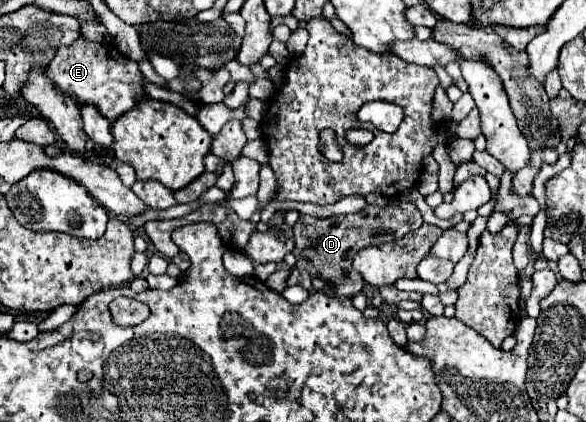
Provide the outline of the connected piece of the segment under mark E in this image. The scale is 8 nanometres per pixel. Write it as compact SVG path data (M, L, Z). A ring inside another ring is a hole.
M79 39L69 47L61 47L57 49L53 61L45 67L45 73L63 93L75 99L79 107L95 105L109 121L115 121L119 115L127 113L139 103L139 97L147 95L143 85L145 77L139 65L107 43L85 43Z

